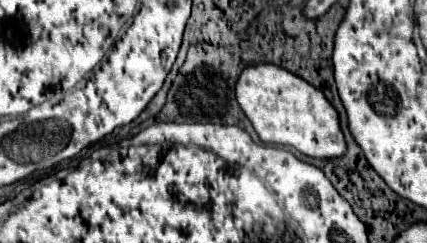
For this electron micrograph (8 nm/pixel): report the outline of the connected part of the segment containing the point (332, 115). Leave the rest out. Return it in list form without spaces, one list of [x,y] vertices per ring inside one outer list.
[[[264,63],[252,65],[252,67],[244,69],[244,75],[240,75],[240,79],[236,83],[236,99],[264,143],[290,145],[290,147],[298,149],[302,155],[308,155],[312,159],[326,159],[328,161],[328,159],[336,159],[336,157],[346,155],[348,145],[346,145],[344,133],[340,129],[338,111],[324,97],[322,91],[318,91],[316,87],[312,87],[310,83],[300,79],[298,75],[292,75],[290,71],[276,67],[276,65],[264,65]]]

